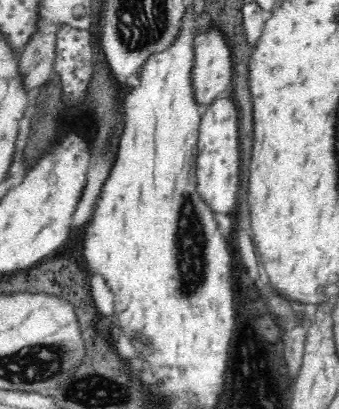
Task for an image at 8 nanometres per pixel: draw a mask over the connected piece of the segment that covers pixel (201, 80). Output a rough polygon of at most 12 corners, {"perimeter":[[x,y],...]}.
{"perimeter":[[211,26],[195,47],[199,106],[225,94],[233,80],[233,52]]}

